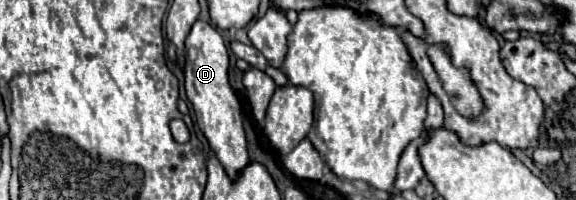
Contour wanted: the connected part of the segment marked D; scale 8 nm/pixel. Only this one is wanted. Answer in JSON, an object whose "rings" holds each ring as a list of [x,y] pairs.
{"rings":[[[197,20],[191,26],[191,32],[185,40],[185,92],[189,102],[193,104],[197,124],[201,132],[207,136],[217,160],[223,164],[225,172],[233,178],[241,168],[249,164],[249,154],[245,146],[245,130],[241,120],[239,100],[229,84],[227,76],[229,68],[229,52],[217,28],[209,22]]]}

